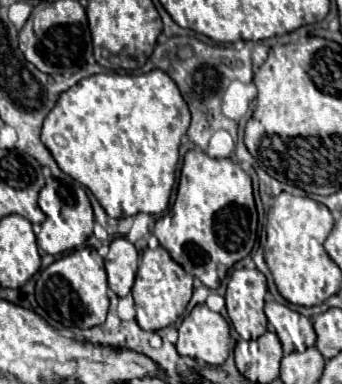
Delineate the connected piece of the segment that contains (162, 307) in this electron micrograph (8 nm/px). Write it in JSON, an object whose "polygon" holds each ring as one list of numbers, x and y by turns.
{"polygon":[[164,247,146,249,142,253,136,281,132,287,132,297,136,301,136,321,144,331,158,331,172,325,180,315,184,315,186,305,192,297,194,278,188,275]]}

